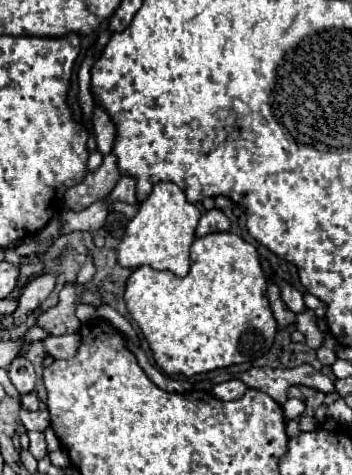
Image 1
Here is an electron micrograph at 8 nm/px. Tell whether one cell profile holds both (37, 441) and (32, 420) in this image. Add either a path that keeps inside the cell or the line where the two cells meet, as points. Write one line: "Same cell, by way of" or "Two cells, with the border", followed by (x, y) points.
Two cells, with the border (28, 433), (32, 431), (44, 432)

